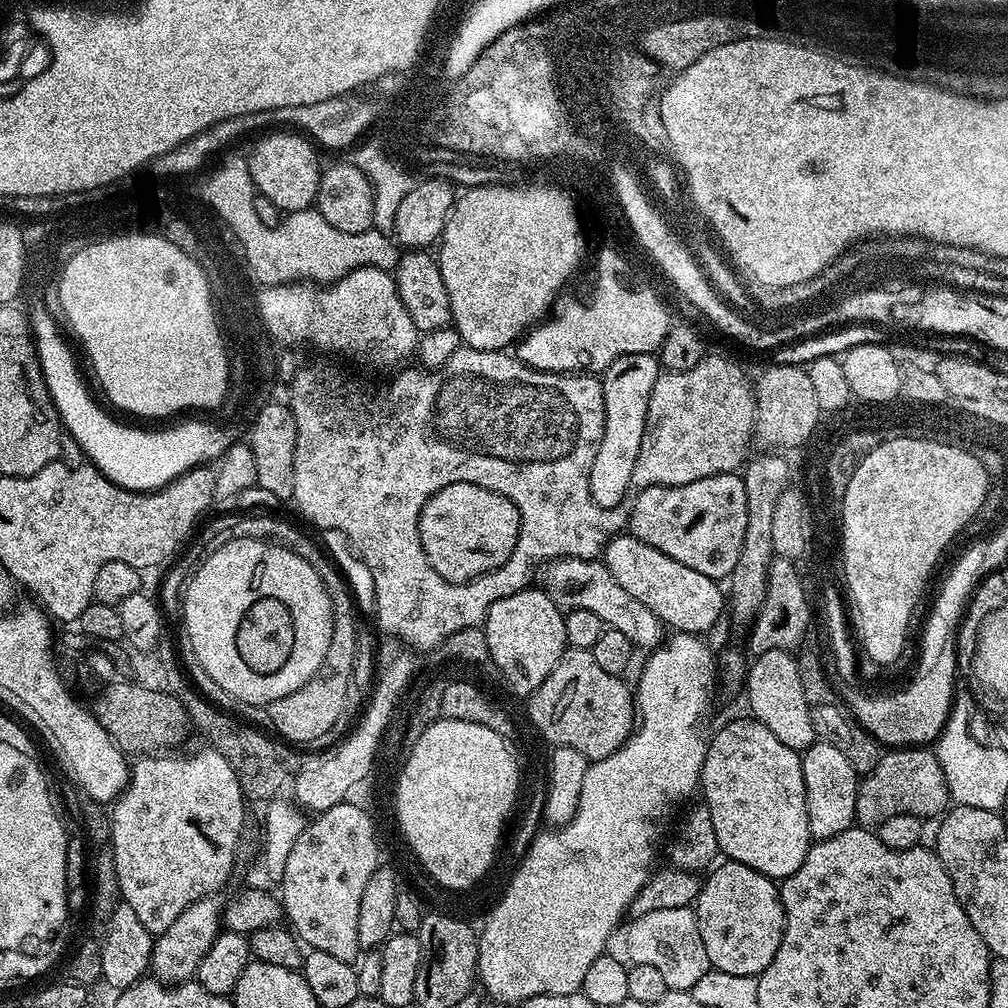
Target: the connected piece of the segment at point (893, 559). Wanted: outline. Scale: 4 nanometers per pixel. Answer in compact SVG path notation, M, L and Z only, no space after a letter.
M884 438L880 445L870 449L870 451L859 458L859 464L853 470L853 476L846 486L843 511L843 527L842 527L842 545L844 557L844 582L846 585L846 596L850 601L850 624L857 632L860 631L860 640L858 636L858 644L864 652L876 664L892 664L899 658L903 652L906 652L909 633L905 632L904 624L913 617L913 600L915 593L920 592L923 588L929 587L932 574L937 571L941 560L936 557L936 552L947 550L944 540L952 540L952 532L956 532L956 528L960 528L960 524L964 524L964 520L968 520L968 516L972 516L972 508L980 504L980 500L984 497L984 472L980 472L980 464L976 464L976 460L972 460L972 456L964 456L964 452L956 452L956 448L943 448L940 444L929 444L928 441L907 440L903 438Z

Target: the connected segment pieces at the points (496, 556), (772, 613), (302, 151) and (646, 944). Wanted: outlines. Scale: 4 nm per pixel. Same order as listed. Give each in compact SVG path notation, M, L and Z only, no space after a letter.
M451 483L431 496L419 516L419 538L431 568L449 584L465 584L483 573L500 568L508 560L520 533L520 511L512 500L474 483Z
M776 556L768 568L768 589L762 602L760 612L750 625L752 633L748 636L748 648L752 654L766 650L796 650L801 647L804 635L808 632L808 623L812 620L812 612L808 609L809 593L801 584L799 570L791 561Z
M272 130L261 135L257 140L260 141L253 146L252 156L247 157L248 169L253 178L255 191L261 196L270 198L270 202L274 202L274 206L278 206L281 213L284 214L312 208L316 203L322 171L322 163L320 164L319 158L316 157L316 152L318 153L317 145L309 140L307 136L297 134L292 130Z
M691 907L674 910L650 910L650 914L642 914L631 921L628 933L624 936L624 948L628 951L627 959L632 964L654 966L662 974L668 989L674 992L691 992L692 987L710 969L706 958L706 946L702 946L702 934L698 934L698 922L695 911Z

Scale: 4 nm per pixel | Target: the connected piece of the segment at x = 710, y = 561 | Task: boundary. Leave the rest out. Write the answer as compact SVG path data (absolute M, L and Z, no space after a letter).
M720 472L717 476L698 478L689 484L671 486L655 484L652 488L639 489L635 495L636 500L631 501L632 512L628 516L627 523L631 535L637 536L642 542L646 542L646 546L654 546L658 550L662 550L662 554L670 554L670 558L674 558L674 562L682 562L682 566L690 566L690 570L698 570L698 574L706 574L706 578L720 582L723 581L723 576L724 579L731 577L734 566L738 566L738 554L742 554L742 538L746 538L746 486L743 475L736 472Z

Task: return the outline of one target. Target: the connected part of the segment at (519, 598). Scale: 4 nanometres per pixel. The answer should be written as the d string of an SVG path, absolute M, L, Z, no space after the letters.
M529 586L508 598L498 598L486 614L484 633L491 640L492 653L501 668L511 677L518 692L531 694L546 682L546 674L554 670L558 658L569 647L564 625L565 613L540 586Z

